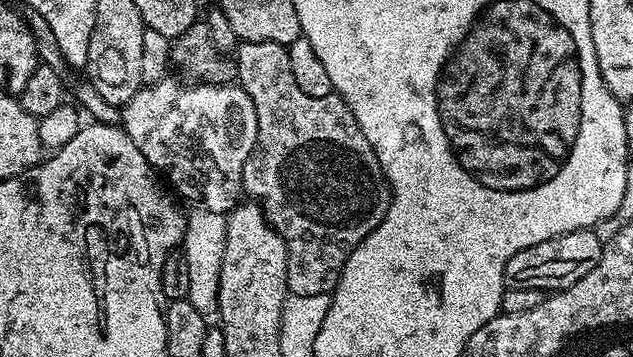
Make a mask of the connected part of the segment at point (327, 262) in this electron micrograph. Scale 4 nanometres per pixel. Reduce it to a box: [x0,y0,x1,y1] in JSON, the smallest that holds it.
[234,41,391,297]

